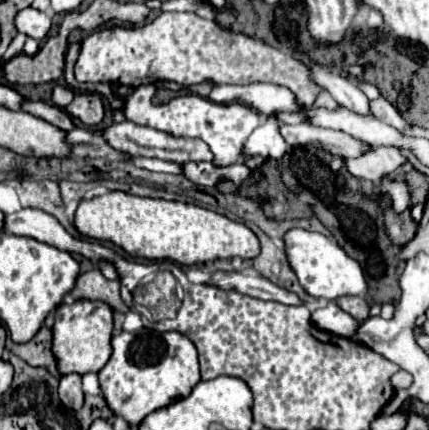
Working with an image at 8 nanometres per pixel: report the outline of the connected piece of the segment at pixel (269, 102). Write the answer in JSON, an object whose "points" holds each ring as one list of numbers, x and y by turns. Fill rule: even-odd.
{"points":[[253,83,253,85,217,85,211,91,213,103,231,103,243,101,255,111,269,115,273,111,297,111,295,95,287,87]]}

